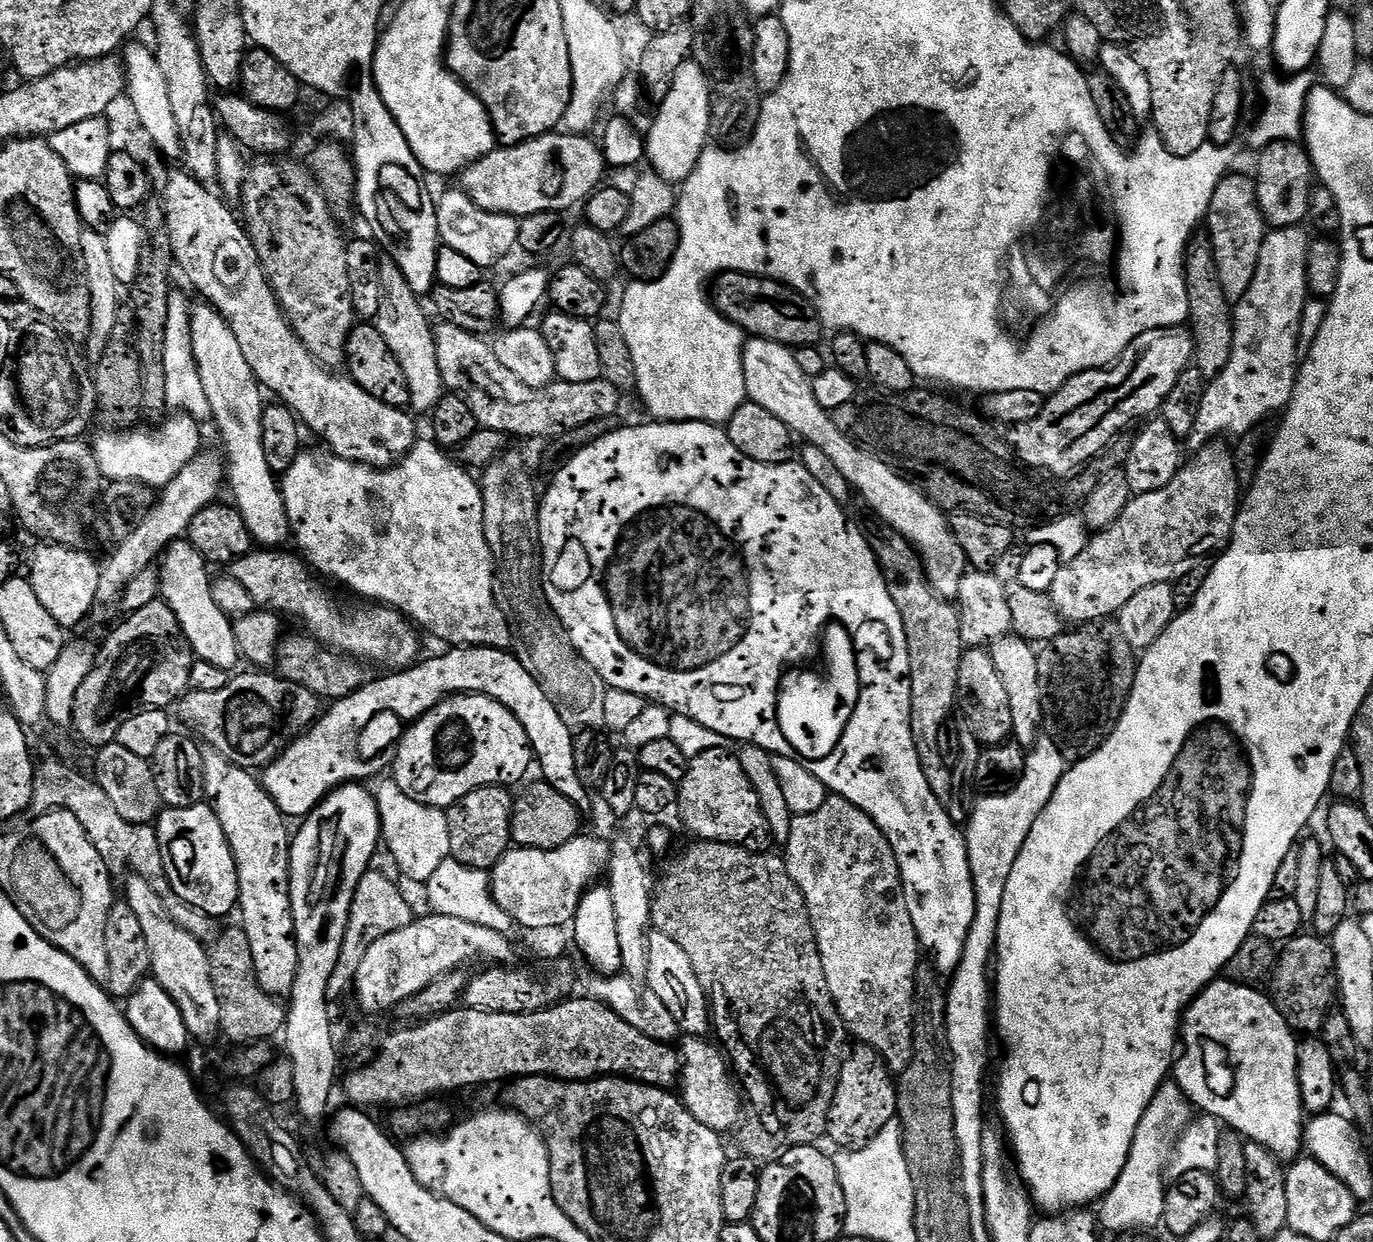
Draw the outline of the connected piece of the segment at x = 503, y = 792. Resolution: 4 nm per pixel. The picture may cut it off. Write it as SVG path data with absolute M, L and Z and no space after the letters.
M507 787L479 788L447 809L450 826L451 859L468 868L491 870L512 844L512 806L514 796Z

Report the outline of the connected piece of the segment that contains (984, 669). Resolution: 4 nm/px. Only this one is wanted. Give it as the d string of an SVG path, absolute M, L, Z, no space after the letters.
M984 648L967 649L958 666L958 690L956 691L958 712L961 712L962 723L970 726L970 734L982 746L1003 744L1011 737L1012 719L1010 718L1010 698L1006 698L1006 686L998 678L991 651Z

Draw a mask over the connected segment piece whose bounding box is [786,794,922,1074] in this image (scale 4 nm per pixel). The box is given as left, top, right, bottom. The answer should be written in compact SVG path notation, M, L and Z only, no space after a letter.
M829 795L828 800L822 802L822 806L818 806L818 810L814 814L802 814L801 816L792 817L790 838L786 842L786 848L788 848L786 863L790 878L804 896L804 905L808 908L810 922L814 926L814 934L822 958L822 970L826 974L826 982L830 986L832 1001L836 1003L836 1011L840 1013L840 1018L844 1021L847 1031L851 1035L853 1032L860 1039L857 1041L861 1045L873 1048L884 1059L889 1072L899 1074L904 1072L906 1066L910 1066L912 1061L912 1021L916 1002L916 969L921 967L922 964L922 949L916 937L914 922L910 918L910 910L906 906L904 883L900 877L900 867L894 858L894 850L880 828L875 826L864 828L864 824L866 825L866 817L862 810L858 810L858 806L849 804L848 800L841 796Z

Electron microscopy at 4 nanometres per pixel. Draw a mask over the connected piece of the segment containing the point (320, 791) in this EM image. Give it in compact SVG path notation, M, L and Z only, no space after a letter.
M452 646L441 656L436 656L433 660L421 659L412 665L411 668L393 671L391 674L384 674L384 677L373 679L365 688L360 688L354 694L346 698L335 701L331 705L332 709L325 711L320 719L304 733L297 736L267 768L262 772L262 783L264 789L274 798L278 810L284 813L285 817L300 816L307 818L316 809L317 804L321 804L326 796L329 796L335 788L340 787L345 782L368 782L372 776L372 764L376 756L372 751L376 748L376 732L367 724L367 720L372 720L375 716L397 716L403 722L411 722L420 716L425 716L431 708L438 706L441 700L453 694L475 694L477 696L488 696L491 700L496 700L502 706L506 706L522 722L526 730L528 740L532 743L532 751L538 761L538 768L544 771L543 779L554 790L566 794L570 802L579 808L581 813L588 814L592 808L592 800L589 789L582 786L578 778L578 770L574 766L574 739L573 729L562 722L554 702L546 698L542 686L534 682L534 678L522 666L522 662L511 651L502 648L481 648L479 646Z

